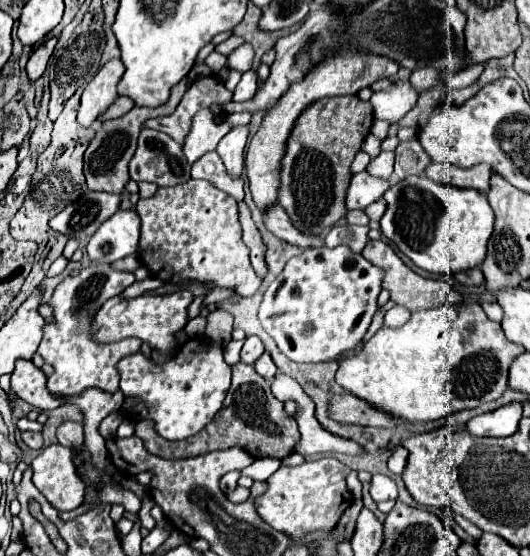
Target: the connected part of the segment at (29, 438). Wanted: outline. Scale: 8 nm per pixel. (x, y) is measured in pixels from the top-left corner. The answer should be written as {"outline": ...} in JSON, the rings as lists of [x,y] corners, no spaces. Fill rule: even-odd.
{"outline":[[[23,432],[23,442],[33,450],[41,450],[45,446],[43,444],[43,434],[37,434],[37,432]]]}

